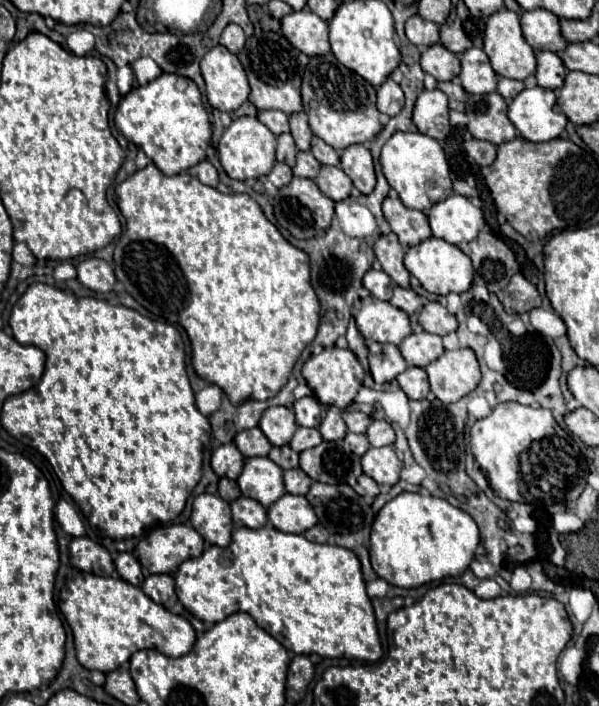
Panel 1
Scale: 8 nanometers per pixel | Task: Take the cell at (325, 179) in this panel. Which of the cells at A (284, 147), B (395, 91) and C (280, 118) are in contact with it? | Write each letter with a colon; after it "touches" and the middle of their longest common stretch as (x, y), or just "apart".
A: apart
B: apart
C: apart

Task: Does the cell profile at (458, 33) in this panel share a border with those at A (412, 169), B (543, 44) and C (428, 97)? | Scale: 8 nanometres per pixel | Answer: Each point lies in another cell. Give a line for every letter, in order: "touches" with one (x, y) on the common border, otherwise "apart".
A: apart
B: apart
C: apart

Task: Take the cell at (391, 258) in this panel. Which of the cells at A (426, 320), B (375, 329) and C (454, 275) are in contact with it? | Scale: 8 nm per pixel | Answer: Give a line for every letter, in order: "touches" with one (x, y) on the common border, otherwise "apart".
A: apart
B: apart
C: touches (404, 264)

